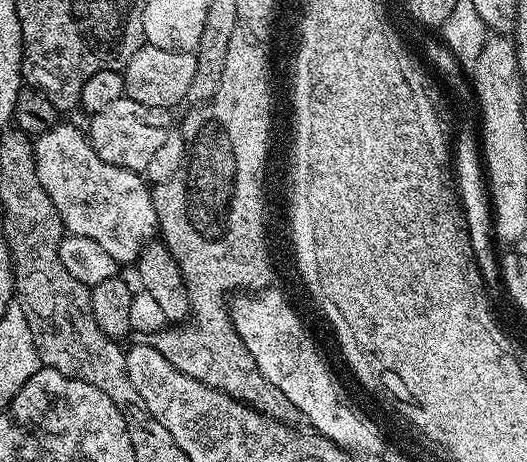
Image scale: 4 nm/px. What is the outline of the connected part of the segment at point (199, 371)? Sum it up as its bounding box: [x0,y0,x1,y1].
[147,26,299,426]

